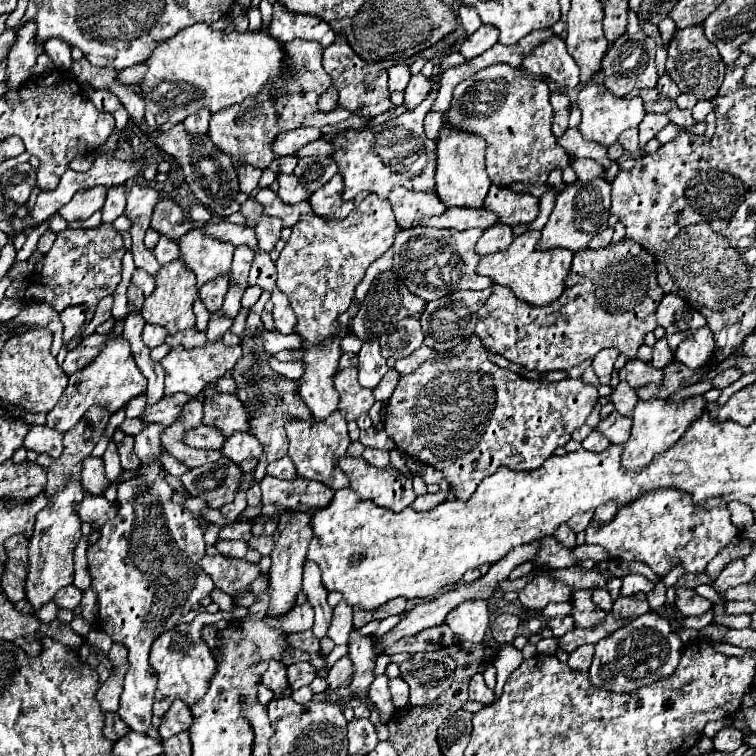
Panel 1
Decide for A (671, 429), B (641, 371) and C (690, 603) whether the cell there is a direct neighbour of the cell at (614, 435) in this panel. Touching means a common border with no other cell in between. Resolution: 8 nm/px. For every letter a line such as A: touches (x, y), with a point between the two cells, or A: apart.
A: touches (630, 431)
B: apart
C: apart

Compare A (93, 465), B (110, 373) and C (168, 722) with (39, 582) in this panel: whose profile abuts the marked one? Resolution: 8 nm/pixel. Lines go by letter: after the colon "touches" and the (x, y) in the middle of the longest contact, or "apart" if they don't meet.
A: touches (81, 472)
B: touches (85, 413)
C: apart

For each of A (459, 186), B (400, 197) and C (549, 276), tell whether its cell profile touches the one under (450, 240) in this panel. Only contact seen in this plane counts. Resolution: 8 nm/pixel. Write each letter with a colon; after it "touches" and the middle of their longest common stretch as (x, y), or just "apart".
A: apart
B: touches (411, 227)
C: touches (482, 275)

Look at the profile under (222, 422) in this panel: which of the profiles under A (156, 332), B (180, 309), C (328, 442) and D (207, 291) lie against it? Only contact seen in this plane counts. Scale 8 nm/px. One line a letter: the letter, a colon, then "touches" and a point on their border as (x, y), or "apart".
A: apart
B: apart
C: apart
D: apart

